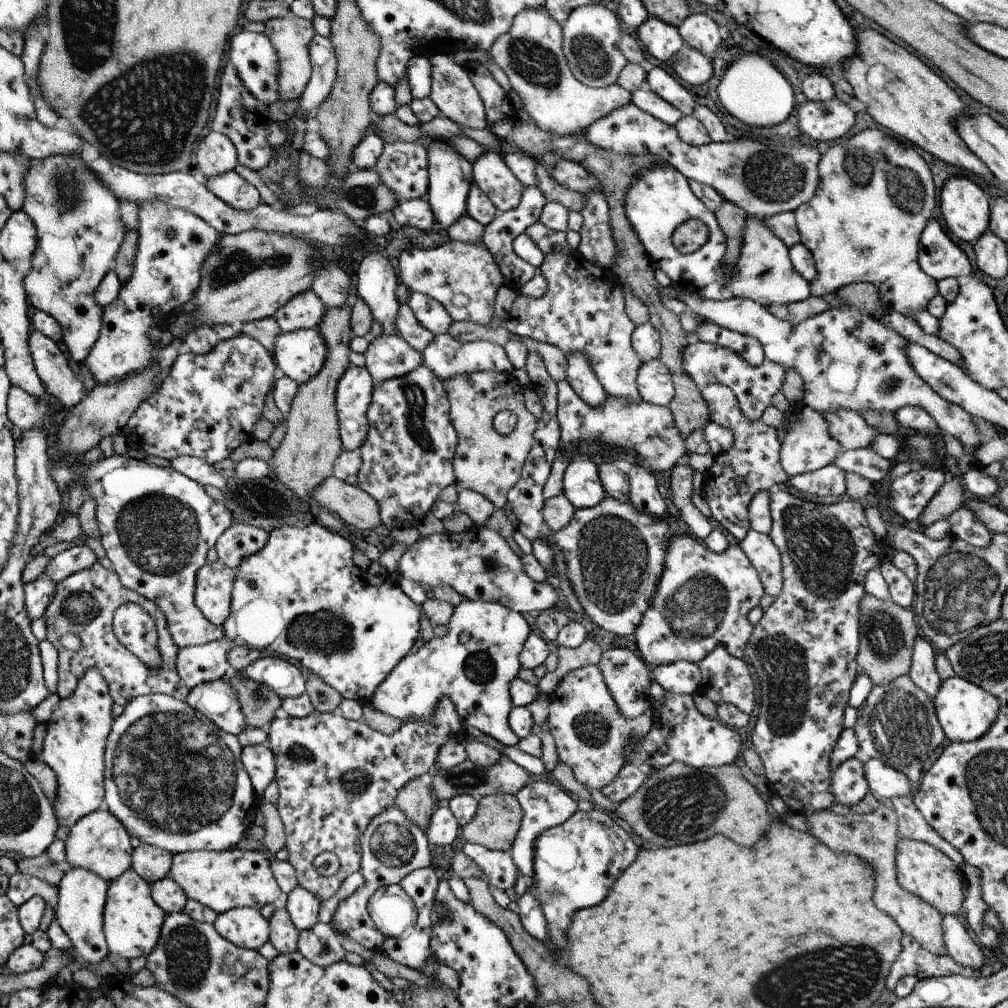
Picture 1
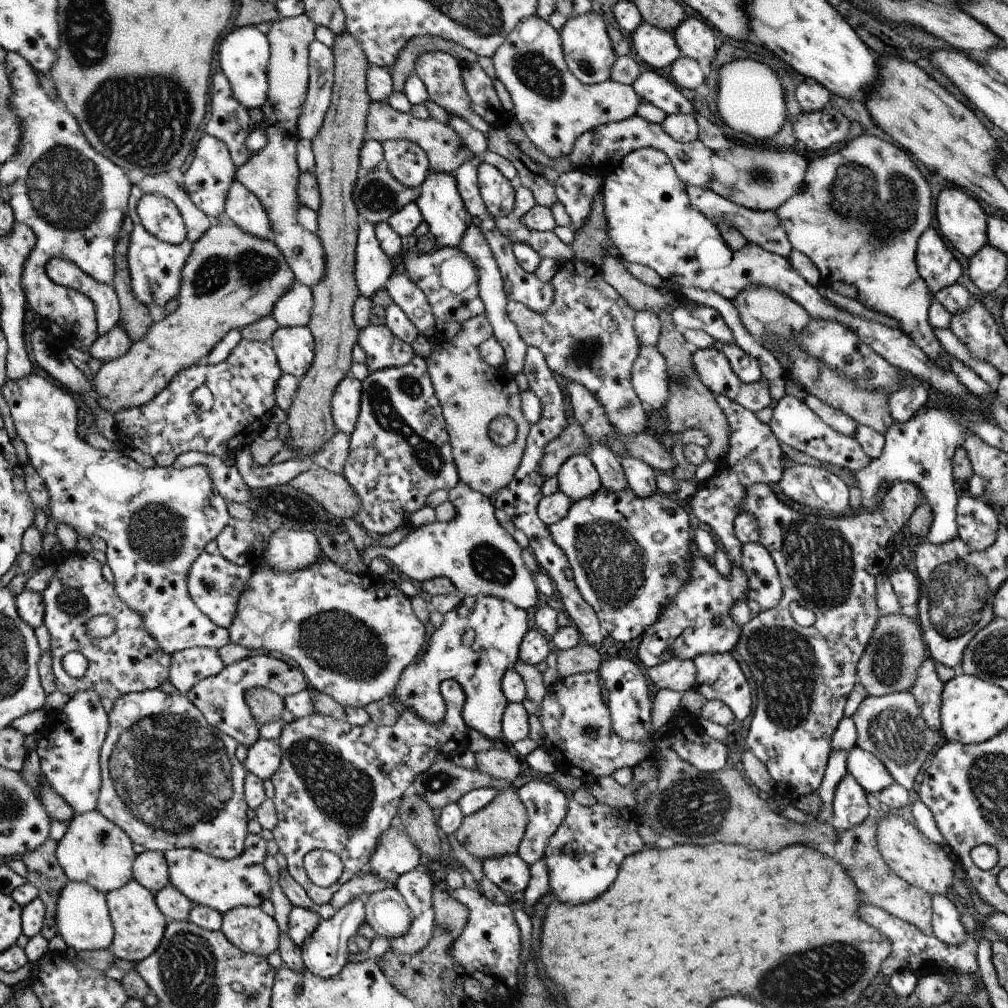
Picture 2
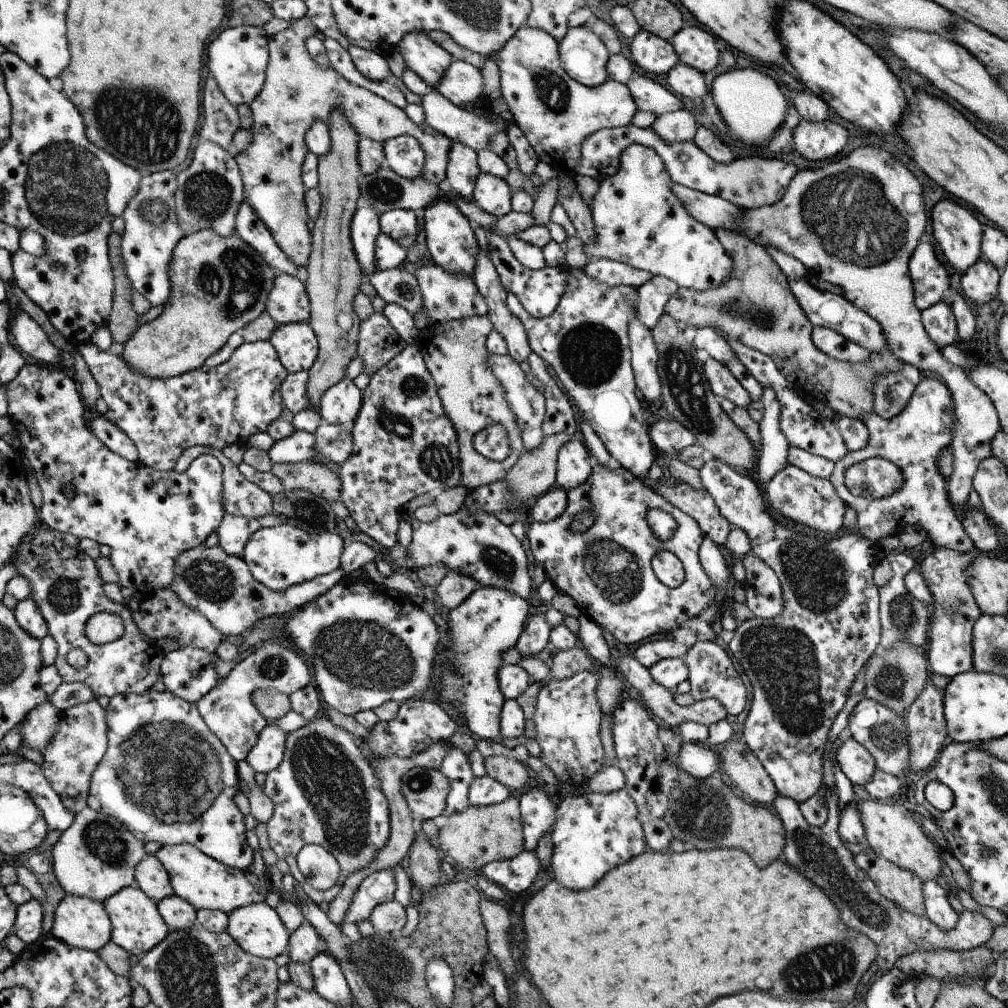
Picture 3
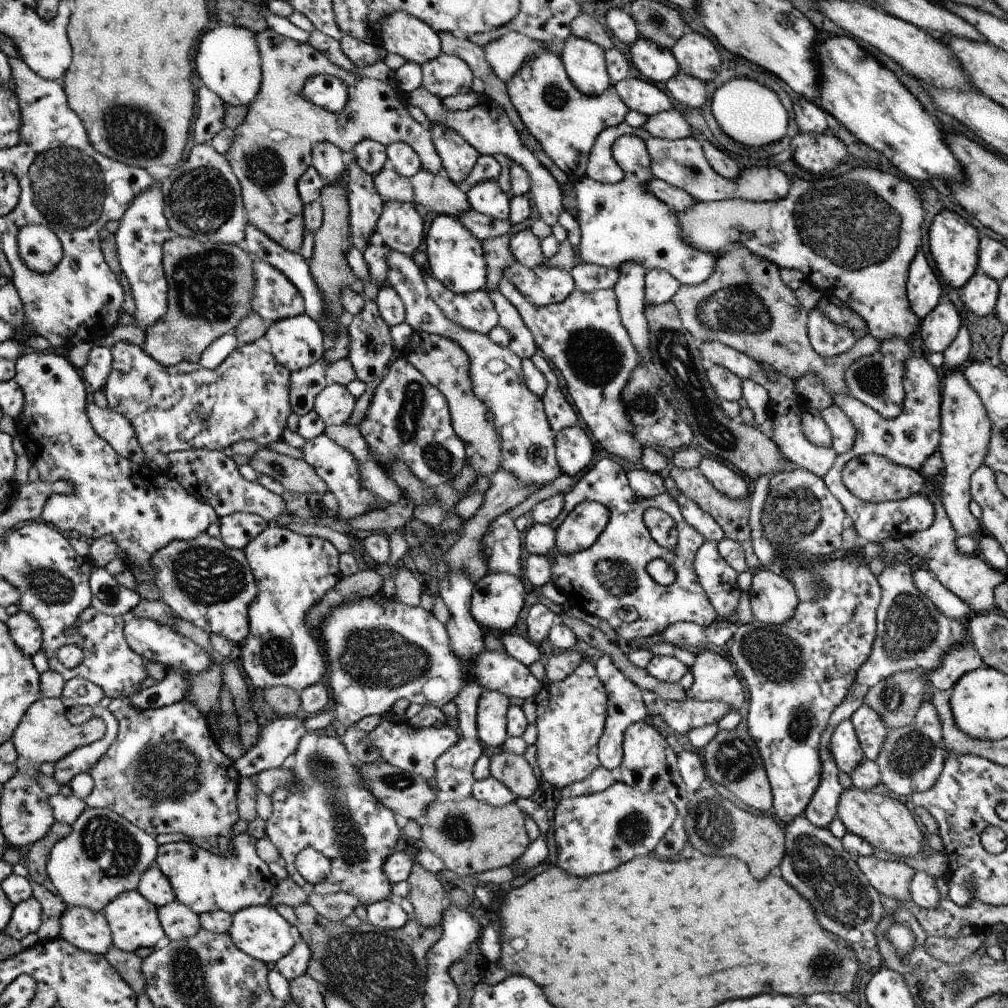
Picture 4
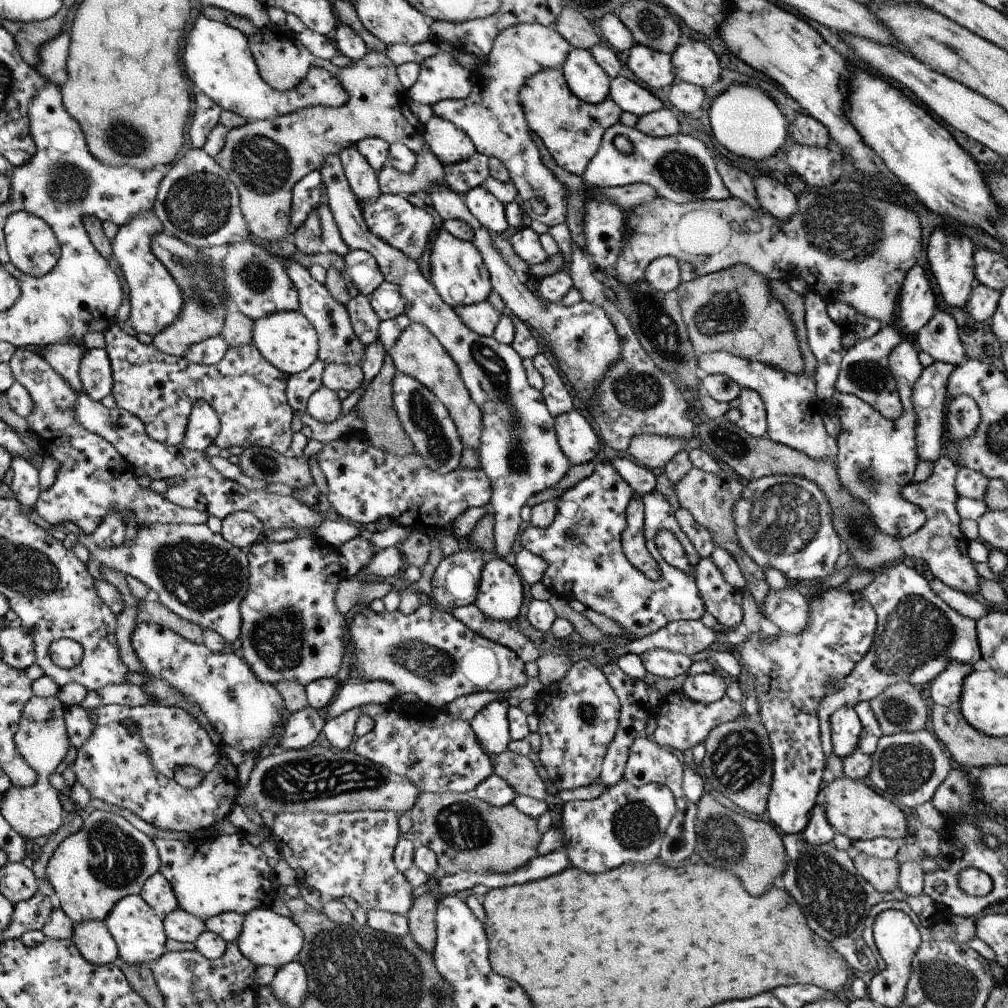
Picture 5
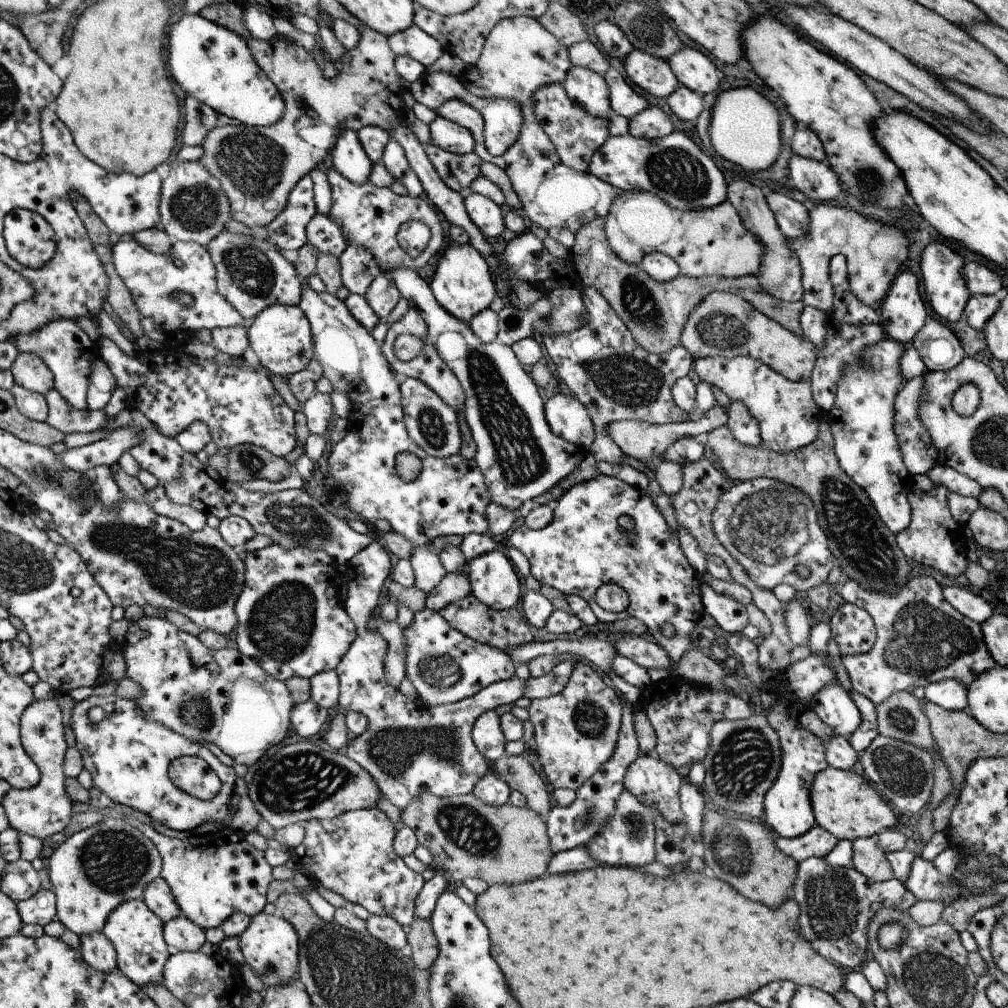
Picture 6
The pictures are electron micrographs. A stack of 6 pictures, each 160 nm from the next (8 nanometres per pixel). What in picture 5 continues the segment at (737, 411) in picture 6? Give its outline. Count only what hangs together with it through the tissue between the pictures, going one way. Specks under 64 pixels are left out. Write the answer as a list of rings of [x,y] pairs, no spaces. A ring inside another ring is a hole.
[[[741,388],[738,396],[738,410],[740,410],[740,420],[736,423],[738,428],[742,428],[750,436],[765,437],[767,435],[767,416],[762,402],[762,398],[748,388]]]

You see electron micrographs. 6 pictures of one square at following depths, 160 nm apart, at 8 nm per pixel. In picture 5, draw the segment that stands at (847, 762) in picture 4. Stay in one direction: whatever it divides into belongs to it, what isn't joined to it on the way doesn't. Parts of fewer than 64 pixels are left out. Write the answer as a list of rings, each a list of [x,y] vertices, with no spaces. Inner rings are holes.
[[[852,706],[838,708],[829,719],[833,753],[842,759],[850,756],[858,747],[861,723]]]

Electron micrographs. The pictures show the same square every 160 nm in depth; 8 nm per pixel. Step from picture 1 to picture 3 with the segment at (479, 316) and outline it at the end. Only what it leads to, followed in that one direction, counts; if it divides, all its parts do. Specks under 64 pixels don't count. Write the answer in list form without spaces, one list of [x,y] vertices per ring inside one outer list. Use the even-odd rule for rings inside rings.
[[[436,263],[418,268],[413,275],[417,278],[423,296],[423,308],[432,323],[444,324],[474,315],[488,316],[488,304],[471,276],[449,273]]]

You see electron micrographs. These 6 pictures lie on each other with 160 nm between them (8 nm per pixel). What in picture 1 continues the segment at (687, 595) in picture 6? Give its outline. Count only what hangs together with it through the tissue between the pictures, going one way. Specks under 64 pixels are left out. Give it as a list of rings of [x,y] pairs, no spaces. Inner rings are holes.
[[[607,495],[594,507],[578,508],[570,524],[554,533],[554,542],[566,558],[568,580],[594,624],[620,637],[636,632],[654,600],[666,550],[676,535],[668,523]]]

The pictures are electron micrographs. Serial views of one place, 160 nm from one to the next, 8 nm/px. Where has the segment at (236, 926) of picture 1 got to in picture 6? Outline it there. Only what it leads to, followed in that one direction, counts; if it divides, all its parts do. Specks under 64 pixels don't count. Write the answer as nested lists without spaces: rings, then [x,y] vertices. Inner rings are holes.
[[[262,911],[260,915],[252,917],[249,928],[238,937],[245,962],[260,977],[264,983],[264,990],[280,987],[296,979],[300,970],[301,941],[297,929],[285,917]]]

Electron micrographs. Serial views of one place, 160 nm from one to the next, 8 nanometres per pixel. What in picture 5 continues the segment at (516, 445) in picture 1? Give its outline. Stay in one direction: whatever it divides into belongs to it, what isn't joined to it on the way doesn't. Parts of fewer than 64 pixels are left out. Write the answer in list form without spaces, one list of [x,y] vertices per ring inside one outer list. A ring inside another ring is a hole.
[[[410,322],[410,326],[400,334],[398,342],[388,350],[397,371],[416,377],[426,388],[432,389],[438,400],[449,410],[450,417],[461,434],[461,441],[467,448],[479,450],[484,431],[484,414],[473,402],[469,390],[462,382],[461,372],[456,362],[446,353],[444,346],[434,337],[434,334],[418,322]]]

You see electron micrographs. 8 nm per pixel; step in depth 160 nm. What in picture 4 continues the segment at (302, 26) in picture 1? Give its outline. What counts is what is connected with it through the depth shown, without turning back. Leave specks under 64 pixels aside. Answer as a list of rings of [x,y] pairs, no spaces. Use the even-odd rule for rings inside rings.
[[[266,28],[257,33],[257,43],[261,51],[262,80],[261,90],[257,98],[248,106],[244,122],[235,128],[235,137],[232,146],[226,152],[226,158],[237,173],[241,181],[241,193],[244,197],[245,209],[248,213],[249,224],[258,227],[272,240],[277,241],[290,252],[298,253],[302,248],[305,231],[304,201],[301,199],[298,183],[301,176],[312,166],[314,146],[318,143],[330,141],[341,148],[347,156],[364,139],[378,141],[387,148],[389,144],[405,142],[409,144],[421,157],[422,169],[432,174],[443,174],[441,155],[433,143],[432,129],[424,128],[408,113],[408,94],[404,94],[395,78],[386,81],[362,78],[332,64],[324,54],[318,52],[312,45],[292,40],[274,29]],[[316,75],[332,75],[344,81],[347,88],[347,103],[342,112],[333,113],[310,102],[302,94],[305,82]]]

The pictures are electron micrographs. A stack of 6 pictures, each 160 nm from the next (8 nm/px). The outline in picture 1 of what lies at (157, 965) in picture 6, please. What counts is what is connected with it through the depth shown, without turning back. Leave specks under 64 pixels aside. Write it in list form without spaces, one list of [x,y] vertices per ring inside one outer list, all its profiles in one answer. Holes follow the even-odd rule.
[[[131,866],[120,878],[109,882],[108,902],[104,910],[104,932],[109,952],[124,958],[147,957],[160,942],[166,913],[150,896],[150,886]]]

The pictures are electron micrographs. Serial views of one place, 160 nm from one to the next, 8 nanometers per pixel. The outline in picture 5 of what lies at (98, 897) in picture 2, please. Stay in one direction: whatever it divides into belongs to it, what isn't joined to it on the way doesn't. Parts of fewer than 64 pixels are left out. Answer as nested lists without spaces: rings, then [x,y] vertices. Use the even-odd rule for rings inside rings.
[[[86,920],[75,924],[71,940],[76,942],[81,956],[90,964],[106,966],[119,961],[120,953],[104,921]]]

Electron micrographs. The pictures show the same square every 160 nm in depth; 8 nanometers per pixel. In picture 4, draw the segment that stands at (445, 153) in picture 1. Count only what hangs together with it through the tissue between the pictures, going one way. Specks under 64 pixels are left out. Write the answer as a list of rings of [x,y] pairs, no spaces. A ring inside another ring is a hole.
[[[444,213],[434,215],[424,249],[429,258],[432,276],[441,281],[446,288],[463,295],[486,288],[488,265],[485,263],[484,246],[460,220]]]

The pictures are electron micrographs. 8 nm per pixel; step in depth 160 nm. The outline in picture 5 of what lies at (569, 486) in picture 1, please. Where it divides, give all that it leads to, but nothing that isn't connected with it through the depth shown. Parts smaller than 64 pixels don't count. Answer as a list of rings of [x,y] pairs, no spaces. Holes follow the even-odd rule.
[[[575,409],[553,417],[557,440],[573,465],[593,461],[600,450],[600,444],[590,422]]]

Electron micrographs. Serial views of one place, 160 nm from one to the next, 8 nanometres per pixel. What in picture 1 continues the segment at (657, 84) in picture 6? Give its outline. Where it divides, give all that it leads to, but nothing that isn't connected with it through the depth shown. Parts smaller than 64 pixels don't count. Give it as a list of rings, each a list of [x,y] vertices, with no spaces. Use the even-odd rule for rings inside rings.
[[[649,17],[634,33],[642,48],[662,62],[672,61],[685,44],[678,27],[654,17]]]

